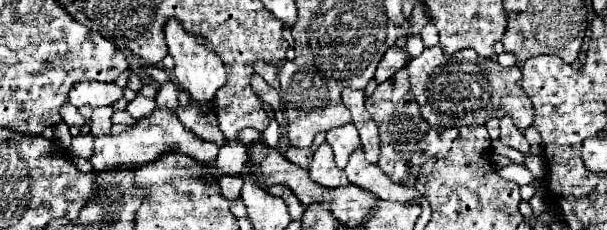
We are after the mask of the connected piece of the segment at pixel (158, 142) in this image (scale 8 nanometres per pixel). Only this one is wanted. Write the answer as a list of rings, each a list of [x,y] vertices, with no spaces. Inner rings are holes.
[[[155,106],[155,110],[147,118],[141,118],[135,126],[111,126],[111,132],[107,136],[97,136],[89,162],[97,172],[113,166],[141,166],[153,162],[167,148],[187,154],[201,164],[213,162],[219,152],[219,146],[213,146],[211,142],[201,142],[201,138],[193,138],[193,134],[189,134],[189,130],[181,126],[173,110],[163,110]]]

